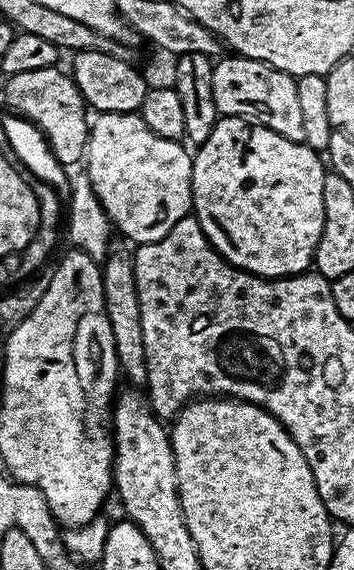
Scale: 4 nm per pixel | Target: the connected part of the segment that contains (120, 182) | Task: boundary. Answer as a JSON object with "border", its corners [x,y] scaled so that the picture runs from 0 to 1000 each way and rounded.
{"border":[[[302,196],[277,198],[271,205],[251,225],[251,254],[234,279],[268,344],[328,409],[333,404],[356,411],[376,428],[460,421],[460,414],[472,414],[506,386],[537,381],[545,365],[545,281],[537,265],[523,265],[511,249],[438,239],[438,232],[404,218],[395,198]]]}

